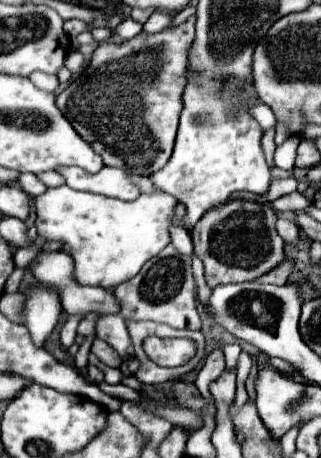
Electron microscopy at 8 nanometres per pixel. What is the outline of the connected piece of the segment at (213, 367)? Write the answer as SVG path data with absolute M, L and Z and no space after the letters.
M213 344L209 348L209 354L205 356L205 364L199 370L197 378L195 378L195 386L199 388L199 392L203 394L203 398L213 398L207 390L209 390L209 382L213 382L215 378L221 376L221 372L225 370L225 362L223 362L223 348Z

